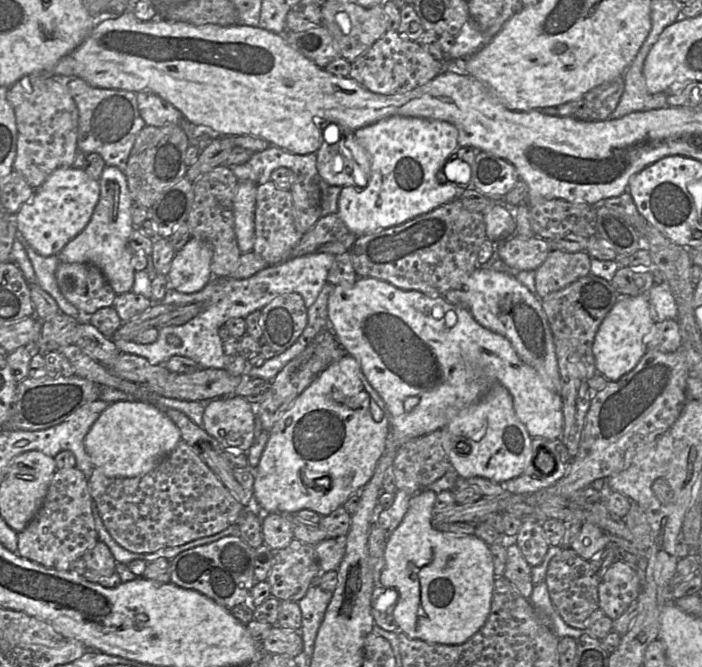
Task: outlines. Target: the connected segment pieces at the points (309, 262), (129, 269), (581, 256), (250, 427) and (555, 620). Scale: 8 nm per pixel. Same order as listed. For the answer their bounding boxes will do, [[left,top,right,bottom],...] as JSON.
[[113,253,335,370],[58,165,135,295],[535,250,591,299],[204,396,256,453],[529,581,586,640]]

